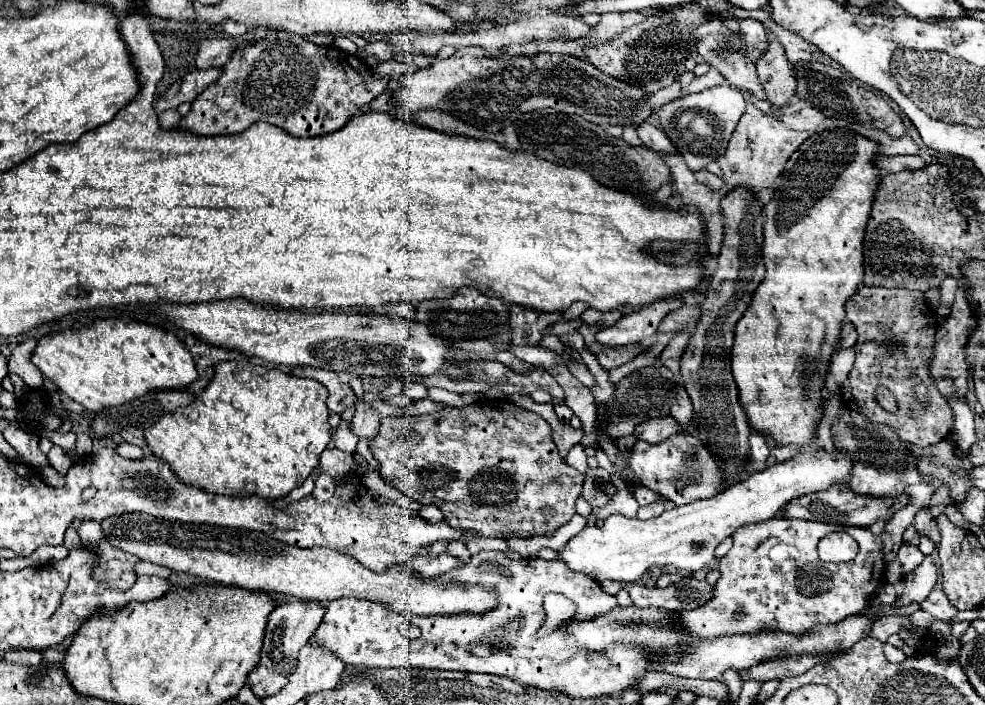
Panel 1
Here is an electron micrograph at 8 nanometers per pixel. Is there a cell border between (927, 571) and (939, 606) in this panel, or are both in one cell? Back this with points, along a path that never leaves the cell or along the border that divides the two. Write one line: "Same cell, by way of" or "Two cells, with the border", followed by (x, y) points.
Two cells, with the border (921, 604), (931, 594), (931, 591), (933, 591), (933, 589), (938, 586)

